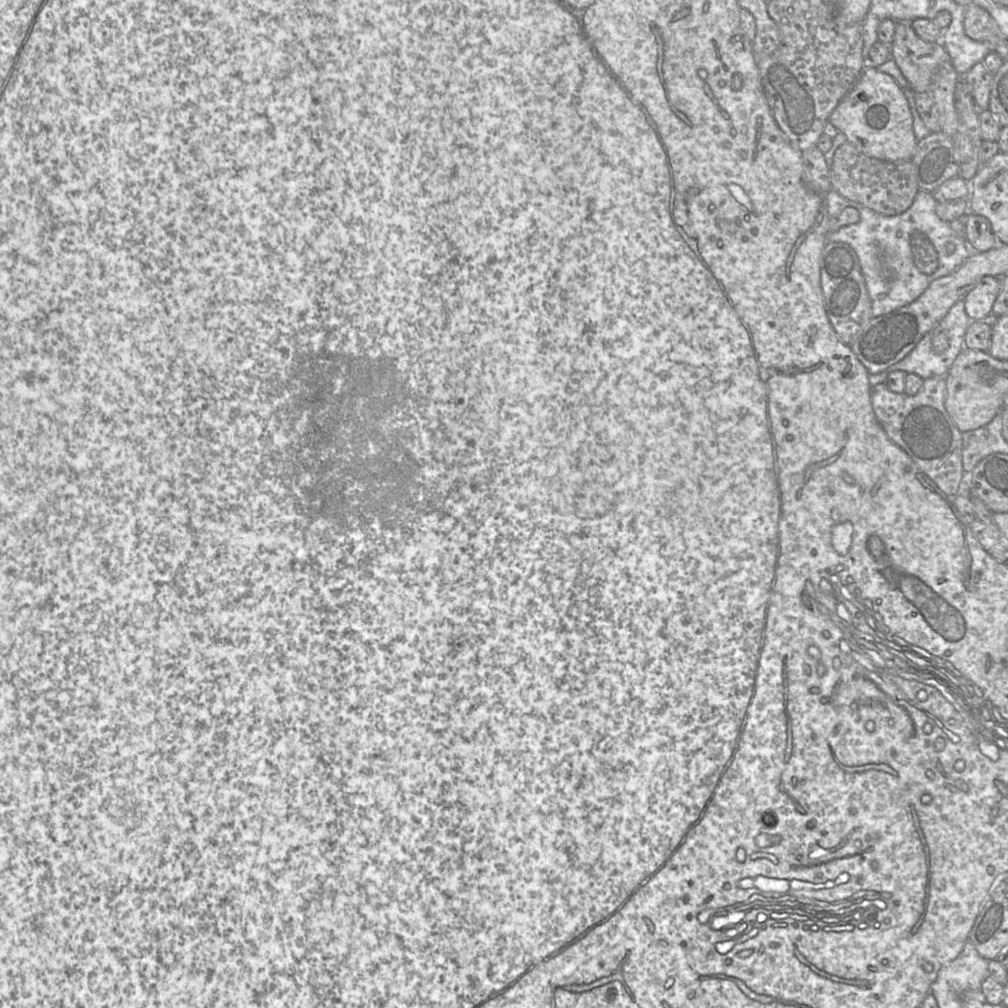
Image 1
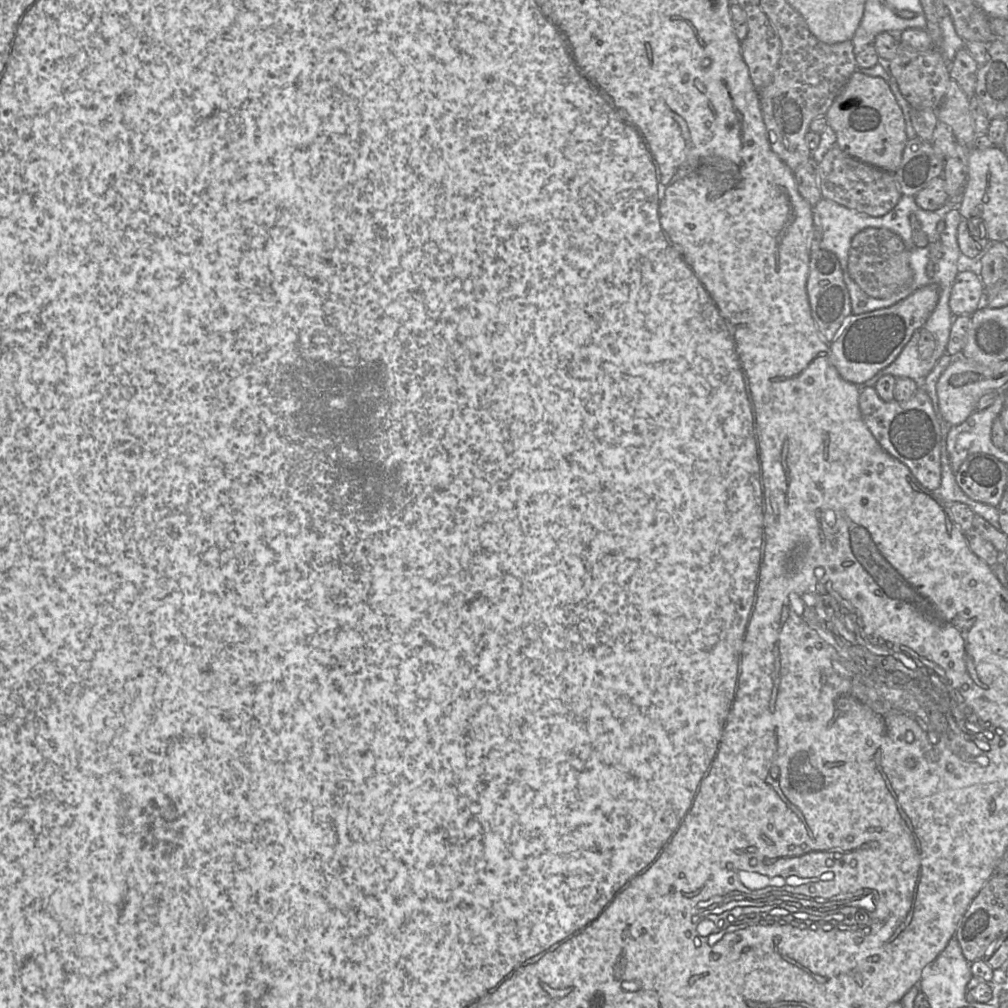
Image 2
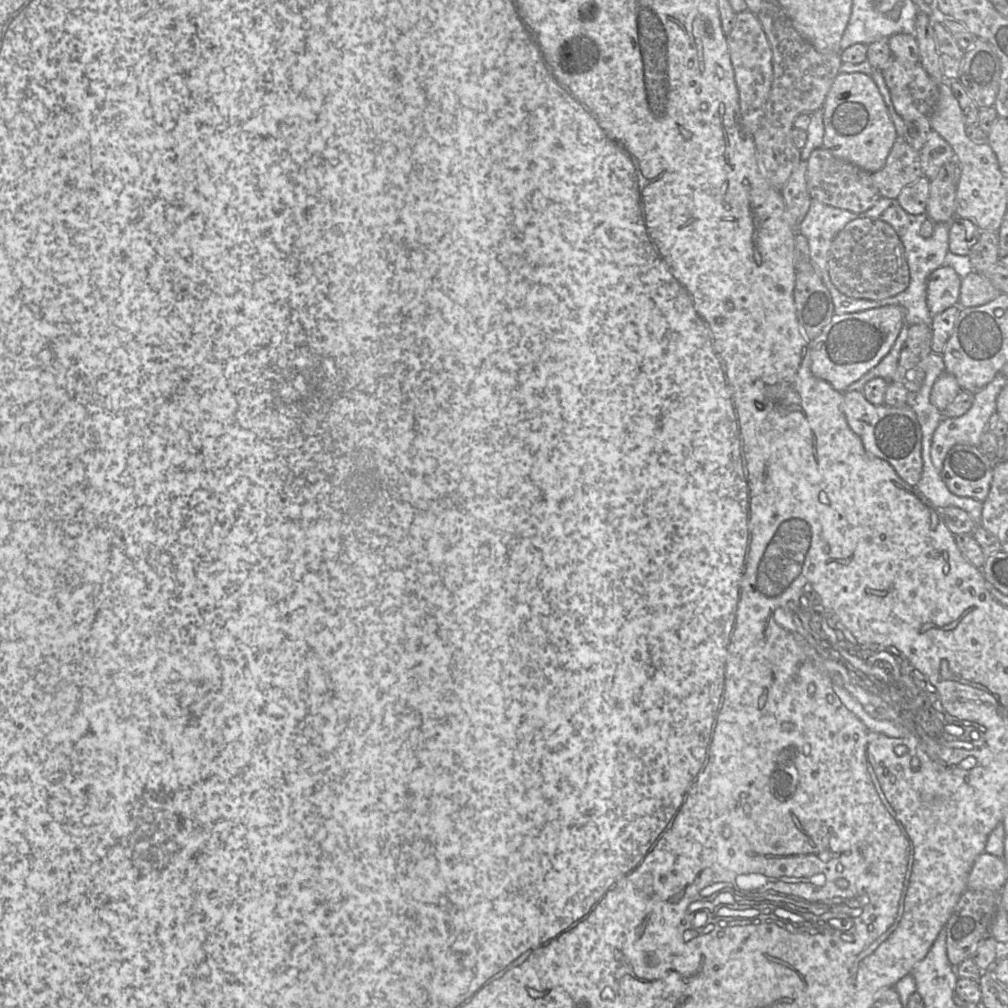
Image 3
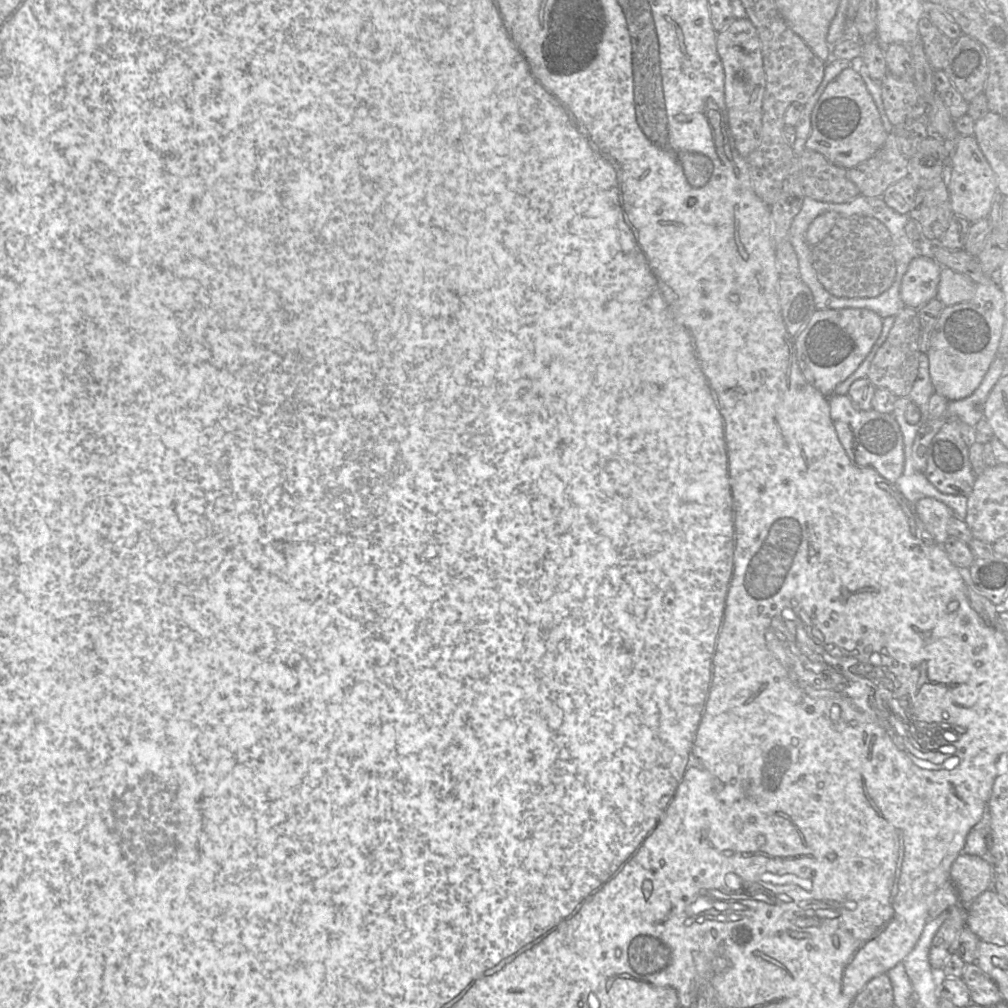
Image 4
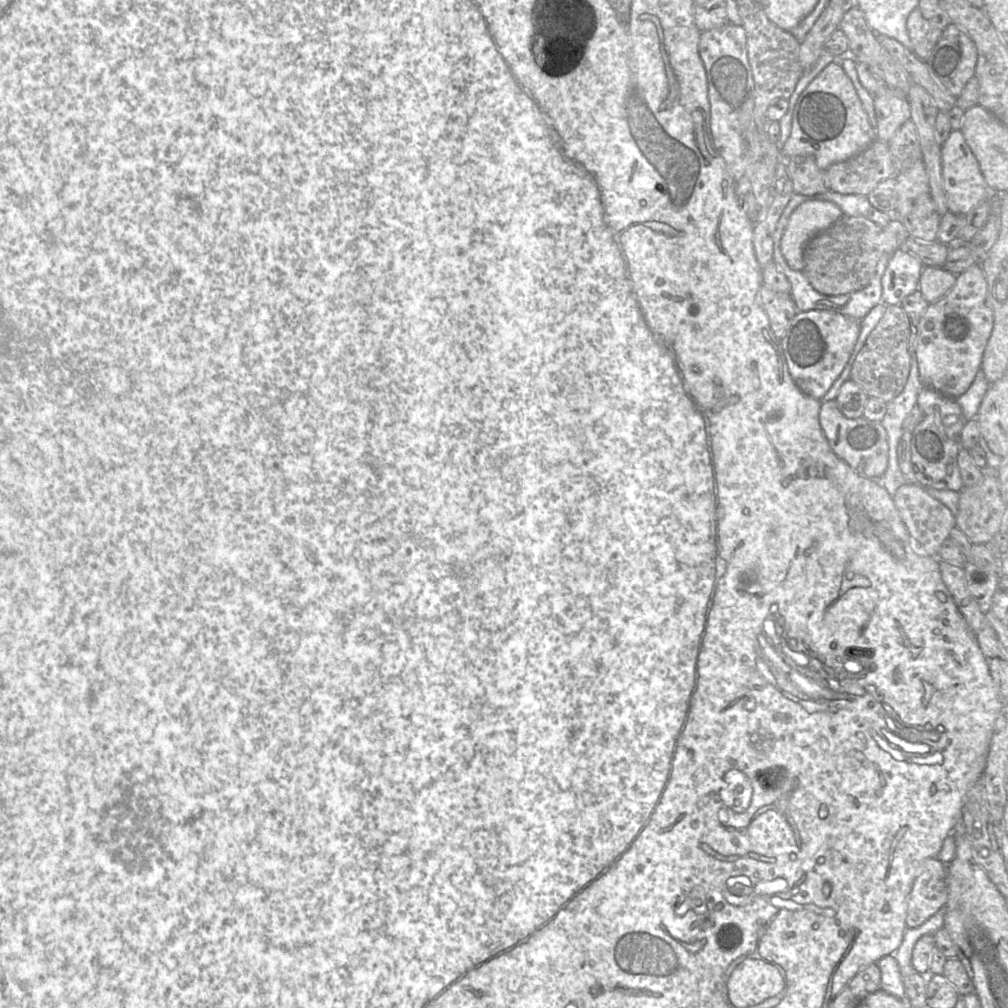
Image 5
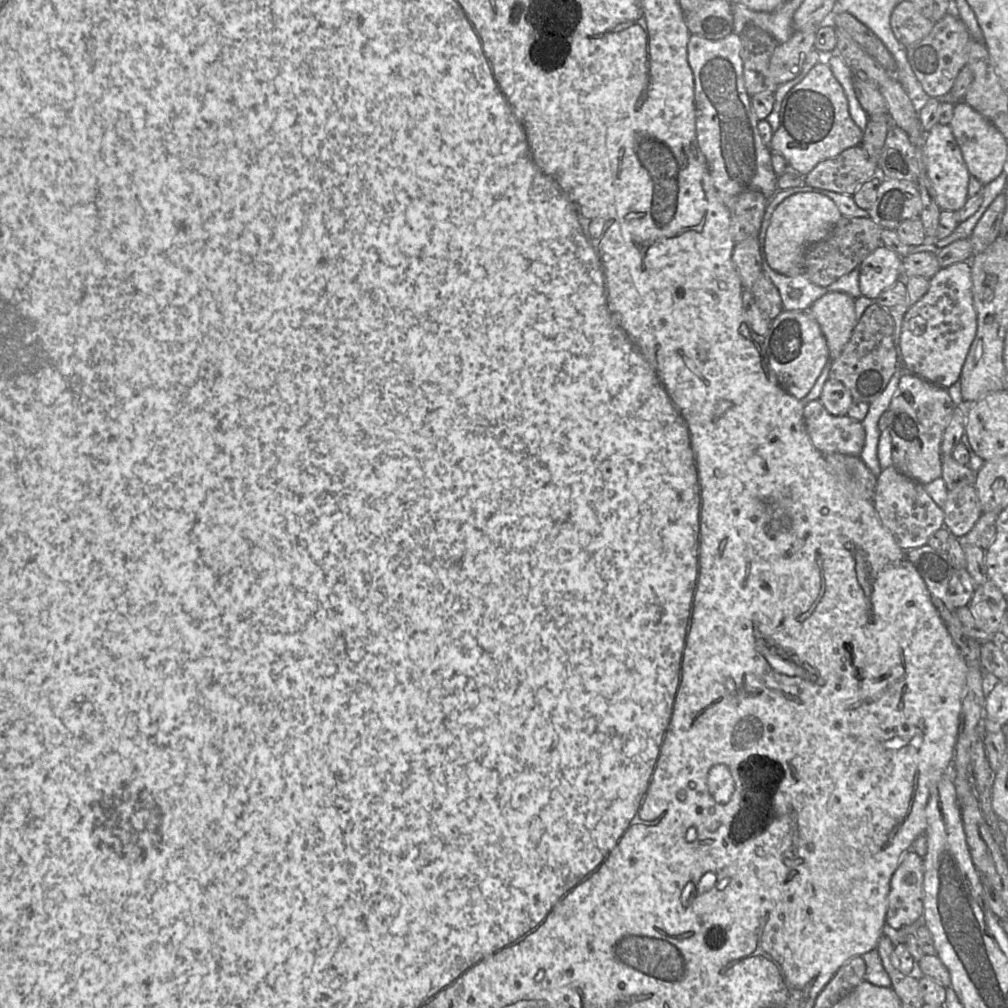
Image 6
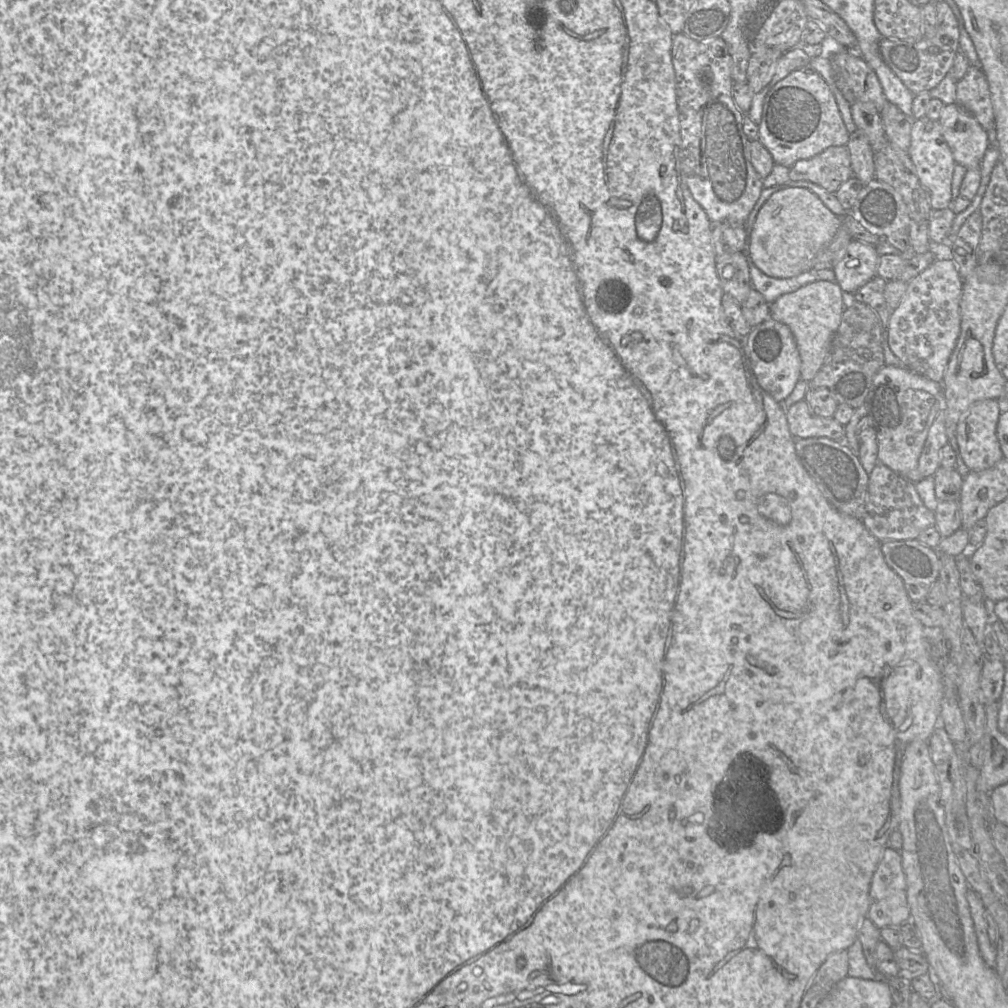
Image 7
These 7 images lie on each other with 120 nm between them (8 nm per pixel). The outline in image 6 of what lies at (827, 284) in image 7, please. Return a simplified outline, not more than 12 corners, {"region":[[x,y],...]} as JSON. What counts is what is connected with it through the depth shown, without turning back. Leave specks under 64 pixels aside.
{"region":[[827,292],[808,313],[821,328],[832,365],[856,325],[854,299]]}

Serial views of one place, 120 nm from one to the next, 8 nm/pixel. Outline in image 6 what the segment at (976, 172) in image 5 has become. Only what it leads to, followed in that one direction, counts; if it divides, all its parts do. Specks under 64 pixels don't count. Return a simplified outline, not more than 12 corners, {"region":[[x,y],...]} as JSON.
{"region":[[949,125],[926,131],[922,164],[942,211],[959,211],[971,174]]}

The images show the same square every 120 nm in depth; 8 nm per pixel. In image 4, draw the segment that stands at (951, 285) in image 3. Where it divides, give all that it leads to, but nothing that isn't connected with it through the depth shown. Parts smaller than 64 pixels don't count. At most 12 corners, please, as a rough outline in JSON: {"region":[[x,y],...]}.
{"region":[[914,258],[900,281],[906,307],[935,299],[942,267]]}

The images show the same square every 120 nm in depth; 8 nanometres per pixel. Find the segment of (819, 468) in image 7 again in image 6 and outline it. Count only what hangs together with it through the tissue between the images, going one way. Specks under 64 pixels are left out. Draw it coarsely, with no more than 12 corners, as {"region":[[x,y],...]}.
{"region":[[823,454],[857,498],[873,501],[877,479],[860,456]]}

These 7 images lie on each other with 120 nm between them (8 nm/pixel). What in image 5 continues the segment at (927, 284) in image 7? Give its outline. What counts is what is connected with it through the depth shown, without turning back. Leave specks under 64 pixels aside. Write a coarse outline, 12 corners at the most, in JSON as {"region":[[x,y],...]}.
{"region":[[985,274],[957,275],[916,326],[926,387],[970,388],[994,326]]}

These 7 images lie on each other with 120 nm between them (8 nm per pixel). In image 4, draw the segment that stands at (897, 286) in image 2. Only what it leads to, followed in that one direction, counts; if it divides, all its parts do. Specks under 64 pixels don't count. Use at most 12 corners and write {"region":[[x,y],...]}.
{"region":[[840,217],[812,247],[837,297],[877,297],[896,277],[890,231]]}

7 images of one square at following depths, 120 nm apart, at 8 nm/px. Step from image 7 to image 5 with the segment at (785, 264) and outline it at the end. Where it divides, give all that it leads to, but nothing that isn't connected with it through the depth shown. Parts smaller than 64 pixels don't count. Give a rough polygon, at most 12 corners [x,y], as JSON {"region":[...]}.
{"region":[[809,199],[795,208],[780,242],[791,269],[803,270],[806,245],[842,214]]}

